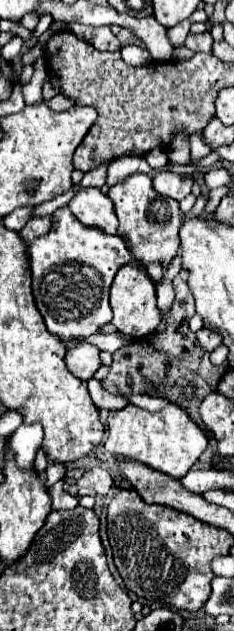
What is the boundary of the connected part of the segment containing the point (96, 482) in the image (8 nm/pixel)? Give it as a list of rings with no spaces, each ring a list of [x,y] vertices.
[[[89,469],[79,481],[79,487],[91,487],[97,491],[97,495],[107,495],[111,485],[113,485],[113,477],[109,475],[107,469]]]

